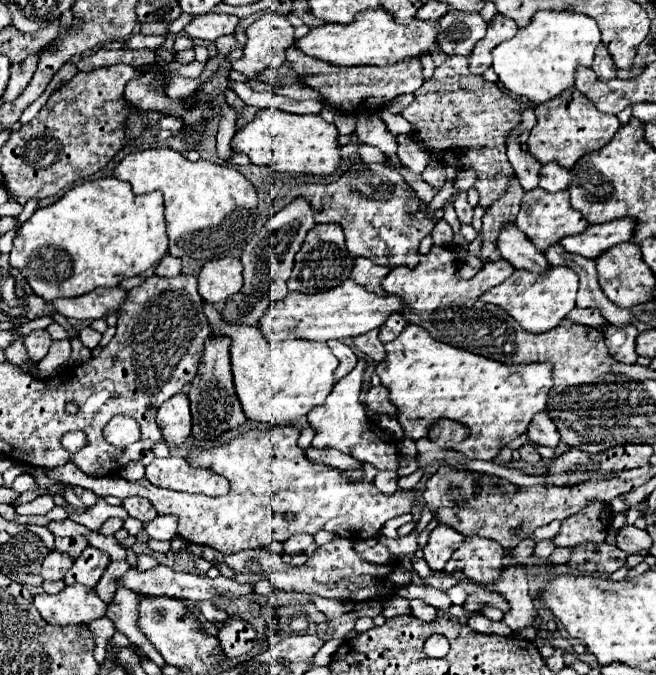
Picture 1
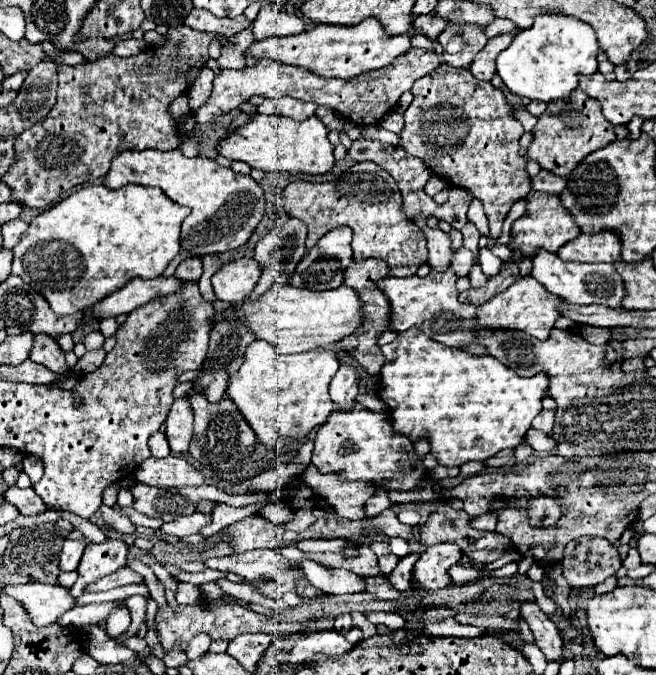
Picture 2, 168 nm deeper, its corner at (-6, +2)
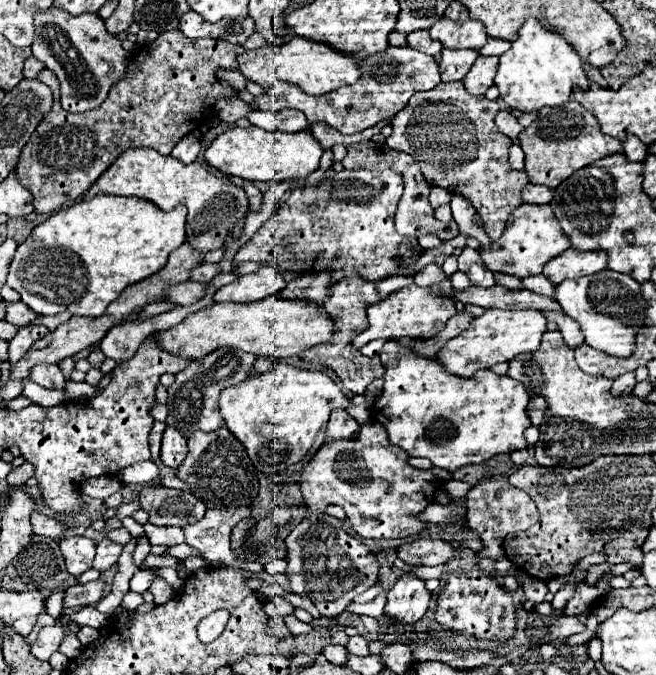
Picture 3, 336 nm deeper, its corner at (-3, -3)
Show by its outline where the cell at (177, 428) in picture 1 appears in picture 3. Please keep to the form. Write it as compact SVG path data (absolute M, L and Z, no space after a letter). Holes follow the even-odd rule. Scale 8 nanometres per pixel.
M167 425L161 445L161 461L167 467L179 467L187 455L187 439L175 427Z

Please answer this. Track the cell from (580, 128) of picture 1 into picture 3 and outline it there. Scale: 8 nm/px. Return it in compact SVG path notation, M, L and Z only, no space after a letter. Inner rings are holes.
M567 101L561 107L543 107L527 129L519 133L519 143L525 151L525 173L531 183L541 183L555 189L577 169L613 153L623 153L621 141L601 133L599 121L577 101Z

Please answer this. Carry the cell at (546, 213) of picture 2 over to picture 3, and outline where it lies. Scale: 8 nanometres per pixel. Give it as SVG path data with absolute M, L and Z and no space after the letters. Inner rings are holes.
M523 203L511 213L503 235L497 241L493 241L491 249L481 251L481 259L487 269L499 271L499 273L509 273L509 275L515 275L521 279L521 277L541 273L545 263L551 257L563 253L569 247L571 247L571 241L567 241L567 235L559 227L559 221L555 219L551 205Z

